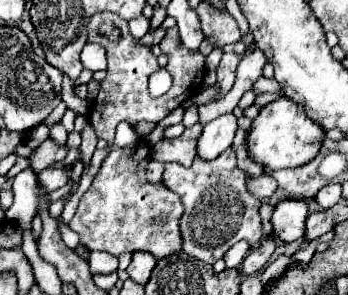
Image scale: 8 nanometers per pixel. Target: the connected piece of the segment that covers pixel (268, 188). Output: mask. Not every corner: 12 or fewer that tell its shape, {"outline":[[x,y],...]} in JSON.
{"outline":[[272,175],[248,181],[248,189],[258,199],[268,199],[276,191]]}

